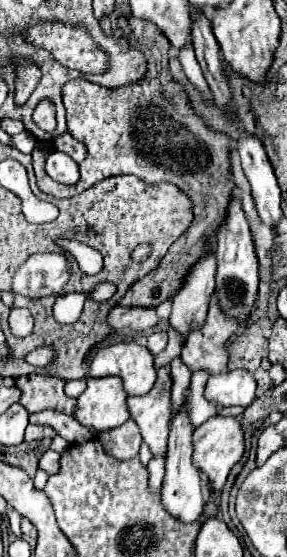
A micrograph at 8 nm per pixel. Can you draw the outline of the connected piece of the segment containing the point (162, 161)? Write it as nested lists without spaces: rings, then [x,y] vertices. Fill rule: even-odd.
[[[131,16],[128,23],[134,31],[129,37],[132,47],[144,51],[148,59],[148,71],[144,79],[120,89],[106,89],[86,79],[72,79],[62,89],[68,131],[72,131],[72,135],[84,141],[88,147],[88,157],[80,165],[80,183],[74,183],[72,187],[64,183],[60,185],[44,171],[46,155],[51,151],[44,146],[36,145],[36,149],[32,151],[32,159],[40,191],[50,193],[58,199],[74,197],[106,177],[128,173],[148,183],[170,181],[176,183],[184,193],[188,193],[194,203],[192,225],[184,231],[184,235],[176,239],[160,265],[144,279],[136,281],[120,299],[120,303],[148,303],[124,307],[158,307],[160,303],[176,295],[176,291],[180,291],[188,269],[204,257],[204,241],[210,241],[210,249],[216,243],[216,227],[224,223],[224,215],[228,215],[228,199],[232,199],[232,193],[236,189],[236,183],[230,179],[232,139],[208,127],[204,119],[192,109],[184,87],[172,79],[168,69],[168,37],[158,31],[156,25],[140,18]]]

